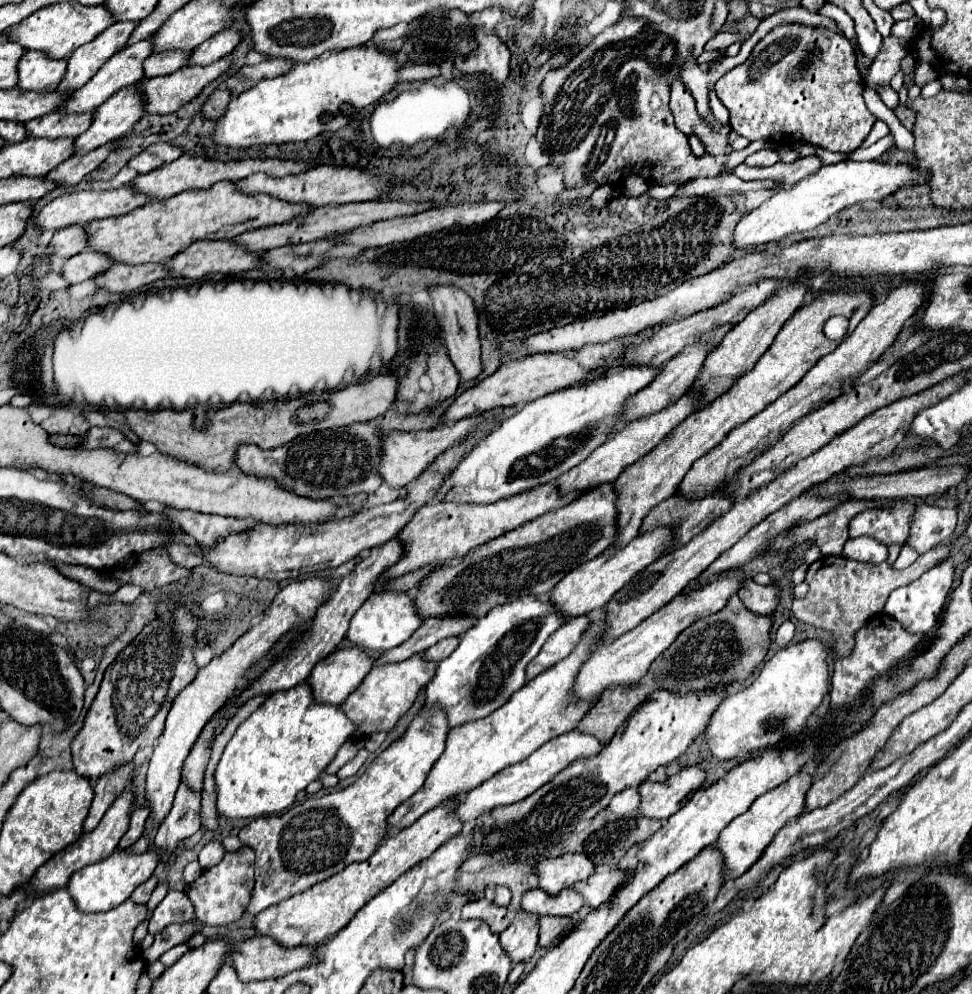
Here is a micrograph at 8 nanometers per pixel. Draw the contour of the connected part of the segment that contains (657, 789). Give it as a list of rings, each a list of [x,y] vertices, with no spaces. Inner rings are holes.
[[[683,768],[679,774],[669,776],[663,784],[647,780],[639,786],[639,794],[643,796],[639,810],[647,818],[665,820],[673,816],[685,800],[703,786],[703,782],[705,772],[701,768]]]

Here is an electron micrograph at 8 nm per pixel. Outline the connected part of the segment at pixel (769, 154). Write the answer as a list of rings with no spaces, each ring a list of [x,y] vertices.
[[[765,148],[765,150],[759,150],[759,152],[751,154],[751,156],[747,156],[745,158],[745,164],[747,166],[771,166],[771,164],[775,164],[779,160],[781,160],[781,156],[779,156],[777,150]]]

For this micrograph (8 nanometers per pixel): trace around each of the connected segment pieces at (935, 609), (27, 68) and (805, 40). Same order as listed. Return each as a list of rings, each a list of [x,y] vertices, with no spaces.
[[[949,558],[935,564],[919,580],[891,592],[891,596],[889,596],[887,604],[885,604],[885,614],[895,618],[911,634],[927,634],[927,632],[931,632],[935,628],[937,620],[939,620],[939,614],[941,614],[943,604],[945,604],[947,594],[949,594],[949,588],[953,584],[953,572],[955,572],[955,566],[953,566],[953,562]]]
[[[27,50],[19,62],[19,88],[21,90],[55,90],[63,80],[67,60],[53,60],[47,52]]]
[[[803,24],[777,26],[757,42],[751,56],[743,64],[723,74],[715,86],[719,100],[731,114],[731,128],[749,140],[769,138],[789,144],[811,142],[829,152],[849,154],[861,146],[877,120],[863,102],[865,82],[855,66],[855,50],[851,50],[845,36],[829,32],[825,28],[811,28]]]

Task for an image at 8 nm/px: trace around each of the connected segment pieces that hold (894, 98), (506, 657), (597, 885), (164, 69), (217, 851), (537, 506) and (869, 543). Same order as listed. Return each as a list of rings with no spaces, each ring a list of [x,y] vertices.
[[[881,86],[879,90],[877,90],[877,94],[881,96],[881,100],[893,110],[895,106],[897,106],[897,102],[899,102],[899,96],[897,96],[897,92],[891,88],[891,86]]]
[[[519,596],[495,606],[461,636],[457,650],[439,662],[437,674],[425,690],[425,706],[443,706],[451,728],[489,716],[525,684],[525,666],[565,622],[567,618],[551,600],[537,596]]]
[[[613,868],[611,872],[593,874],[587,880],[577,882],[575,890],[583,896],[583,900],[589,908],[599,908],[603,902],[611,900],[613,892],[625,882],[625,878],[627,878],[627,872]]]
[[[169,50],[169,52],[161,52],[161,54],[151,54],[143,64],[145,78],[165,76],[165,74],[171,74],[171,72],[187,66],[189,52],[191,50]]]
[[[209,842],[201,852],[199,852],[199,864],[203,870],[213,868],[215,864],[219,864],[219,860],[225,856],[221,842]]]
[[[547,482],[541,486],[535,486],[527,492],[513,494],[509,498],[497,500],[493,504],[453,504],[453,502],[431,502],[431,506],[419,508],[419,512],[411,518],[411,522],[399,532],[403,540],[407,540],[407,556],[399,560],[393,568],[389,568],[379,580],[377,580],[377,590],[381,590],[387,580],[399,578],[407,572],[413,572],[415,568],[421,568],[423,564],[435,564],[435,560],[443,560],[443,564],[455,564],[459,562],[467,552],[473,548],[495,540],[497,536],[519,528],[521,524],[549,512],[567,506],[579,498],[577,492],[573,494],[561,494],[557,482]]]
[[[859,536],[859,538],[849,538],[843,548],[843,556],[849,560],[857,562],[871,562],[879,564],[887,560],[887,546],[881,544],[879,540],[871,536]]]

